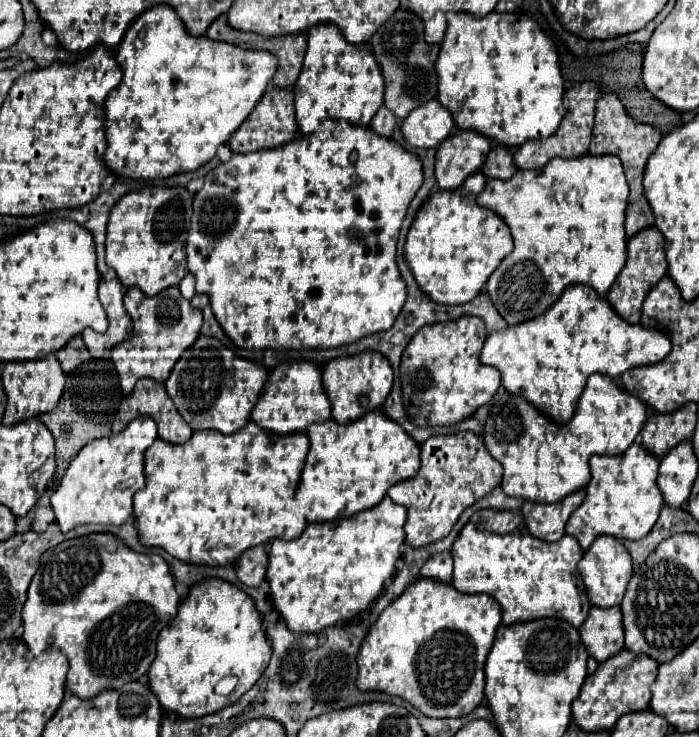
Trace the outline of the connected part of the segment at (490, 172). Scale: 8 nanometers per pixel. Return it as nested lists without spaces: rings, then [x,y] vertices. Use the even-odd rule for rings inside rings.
[[[500,145],[492,147],[492,151],[488,153],[488,159],[482,167],[482,173],[492,179],[510,179],[516,171],[518,169],[516,169],[510,147],[500,147]]]

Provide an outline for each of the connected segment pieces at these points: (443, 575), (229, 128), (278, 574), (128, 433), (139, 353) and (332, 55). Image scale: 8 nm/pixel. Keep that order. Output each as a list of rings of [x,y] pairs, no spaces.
[[[442,551],[442,553],[432,555],[424,563],[420,575],[422,577],[434,577],[434,579],[450,583],[450,579],[452,579],[452,555],[450,555],[450,551]]]
[[[164,3],[144,11],[144,15],[140,15],[132,23],[132,27],[128,27],[124,39],[118,45],[116,61],[120,63],[124,77],[122,77],[122,83],[108,95],[108,99],[104,103],[106,105],[106,141],[108,141],[108,145],[102,155],[102,161],[108,163],[106,167],[110,167],[118,177],[130,177],[130,179],[170,177],[170,175],[182,173],[182,171],[196,171],[198,167],[208,163],[216,155],[218,145],[226,143],[232,137],[232,133],[244,123],[244,119],[250,115],[254,105],[260,101],[260,97],[264,95],[266,87],[272,83],[272,77],[276,73],[276,59],[272,59],[272,55],[268,55],[268,51],[248,51],[248,49],[242,49],[236,45],[210,41],[206,35],[202,35],[202,37],[188,35],[188,29],[184,27],[184,23],[180,23],[180,17],[176,17],[176,11],[172,11],[172,7],[168,7]]]
[[[384,497],[376,507],[360,511],[348,519],[332,523],[308,523],[304,533],[292,541],[274,539],[270,547],[270,563],[266,581],[270,585],[270,599],[284,617],[292,631],[316,633],[328,625],[346,623],[356,613],[364,611],[382,591],[384,583],[396,571],[396,559],[400,557],[400,545],[406,539],[404,523],[408,511]]]
[[[140,415],[124,431],[88,441],[70,461],[50,499],[60,531],[66,533],[84,523],[122,525],[132,515],[132,495],[144,487],[144,453],[156,437],[156,423],[148,415]]]
[[[176,285],[166,287],[162,293],[148,297],[138,287],[130,287],[124,295],[124,307],[132,317],[134,331],[126,343],[112,349],[112,361],[120,377],[122,393],[128,395],[140,377],[152,377],[166,381],[174,363],[180,359],[184,347],[190,347],[200,335],[202,311],[194,309],[186,297],[182,297]]]
[[[320,23],[308,31],[308,51],[294,87],[298,135],[332,129],[334,121],[339,120],[364,127],[370,125],[384,103],[384,77],[370,51],[370,47],[348,47],[340,29],[332,27],[332,23]]]

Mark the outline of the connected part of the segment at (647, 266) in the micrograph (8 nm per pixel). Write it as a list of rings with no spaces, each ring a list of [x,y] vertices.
[[[646,227],[644,231],[640,231],[628,239],[626,265],[620,271],[620,275],[616,277],[616,281],[612,285],[612,293],[608,291],[606,299],[612,303],[614,311],[620,317],[624,317],[628,323],[638,323],[644,297],[666,275],[666,271],[668,271],[668,263],[666,263],[666,253],[664,253],[664,235],[660,235],[658,227]]]

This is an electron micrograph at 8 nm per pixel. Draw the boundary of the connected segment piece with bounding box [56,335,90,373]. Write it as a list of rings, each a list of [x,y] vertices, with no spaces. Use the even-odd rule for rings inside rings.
[[[80,335],[72,337],[60,351],[56,351],[56,357],[62,365],[62,371],[64,373],[70,373],[72,369],[76,369],[82,361],[88,361],[90,359],[90,353],[82,341]]]

